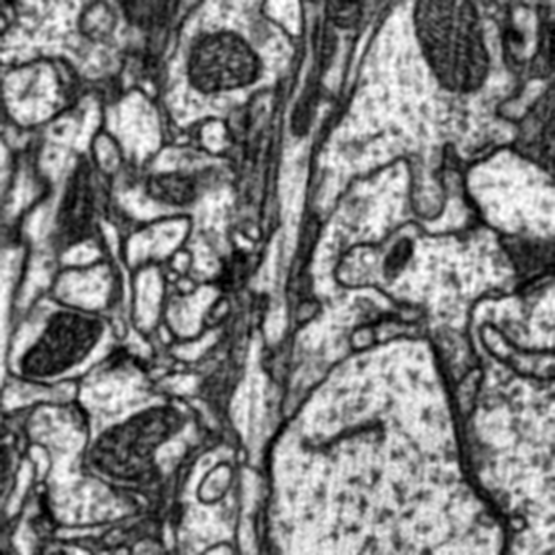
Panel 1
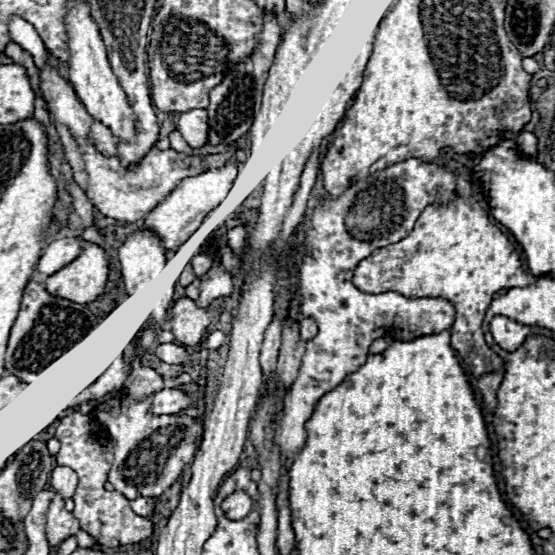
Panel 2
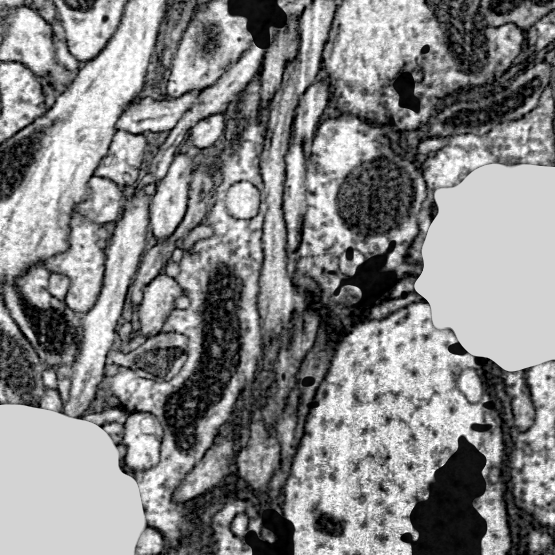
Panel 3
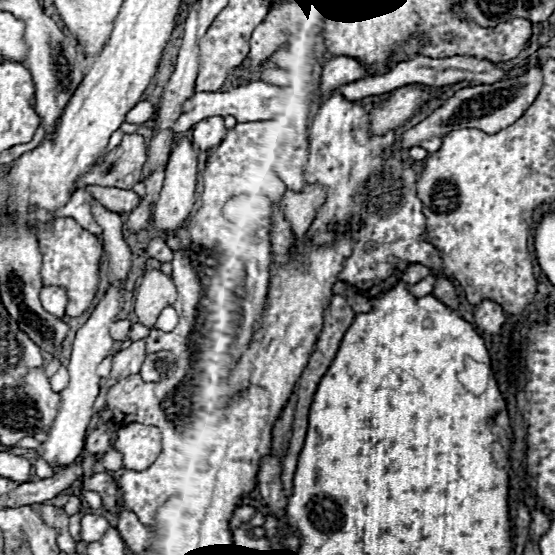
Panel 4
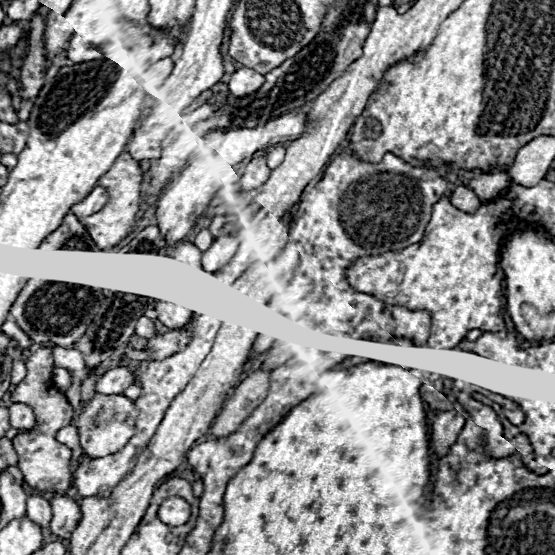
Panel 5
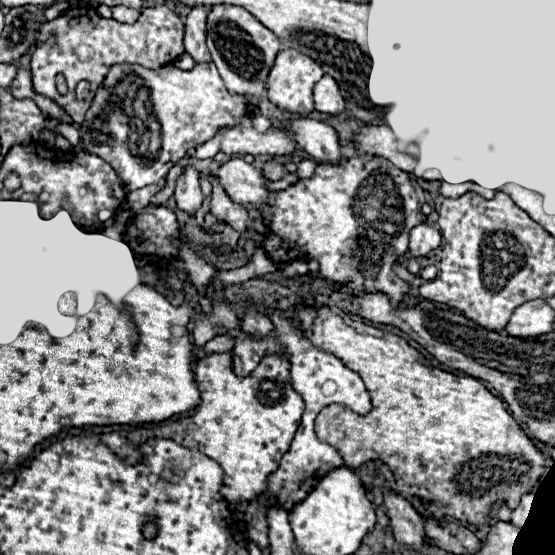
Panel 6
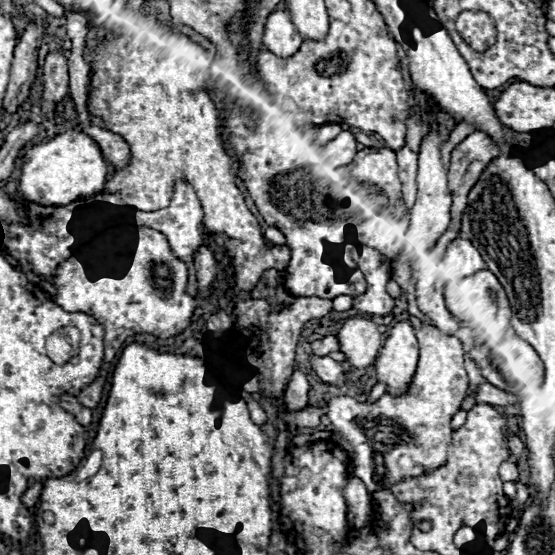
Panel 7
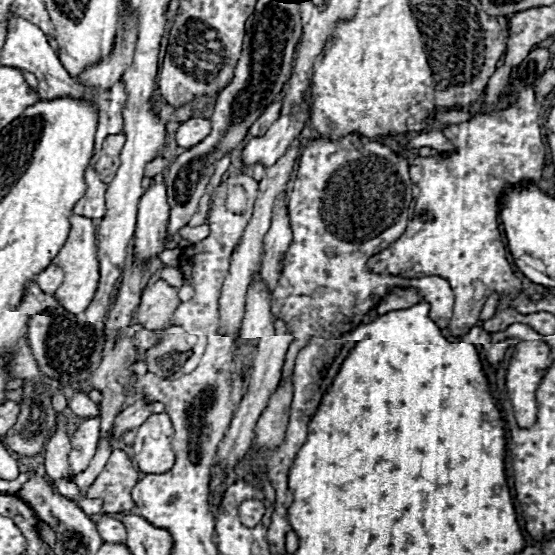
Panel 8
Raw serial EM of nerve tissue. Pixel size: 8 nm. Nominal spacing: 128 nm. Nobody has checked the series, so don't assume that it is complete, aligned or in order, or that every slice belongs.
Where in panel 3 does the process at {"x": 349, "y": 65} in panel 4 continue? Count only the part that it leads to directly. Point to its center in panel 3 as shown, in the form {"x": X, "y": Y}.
{"x": 312, "y": 106}

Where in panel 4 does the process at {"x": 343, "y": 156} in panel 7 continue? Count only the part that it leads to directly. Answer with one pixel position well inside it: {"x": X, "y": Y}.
{"x": 210, "y": 132}

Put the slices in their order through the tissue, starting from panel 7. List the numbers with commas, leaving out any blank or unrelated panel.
7, 6, 1, 2, 5, 8, 3, 4

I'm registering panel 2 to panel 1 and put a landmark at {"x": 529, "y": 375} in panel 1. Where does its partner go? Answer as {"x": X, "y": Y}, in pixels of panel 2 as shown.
{"x": 546, "y": 376}

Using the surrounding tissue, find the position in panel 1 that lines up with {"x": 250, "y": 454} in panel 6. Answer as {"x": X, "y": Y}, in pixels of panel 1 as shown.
{"x": 456, "y": 280}

